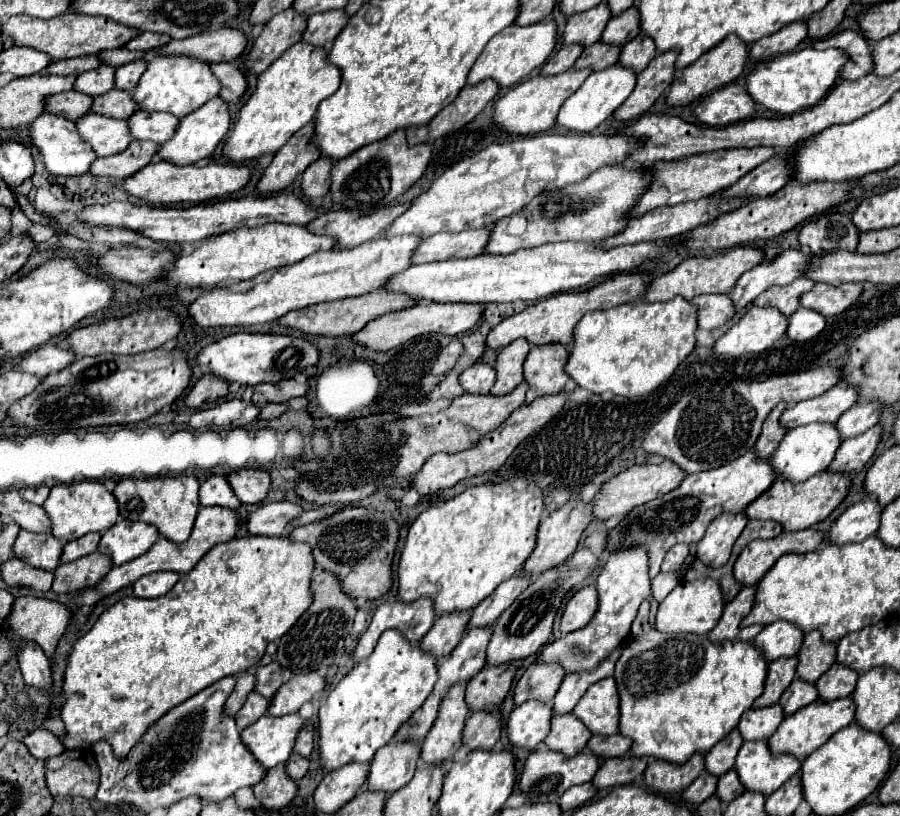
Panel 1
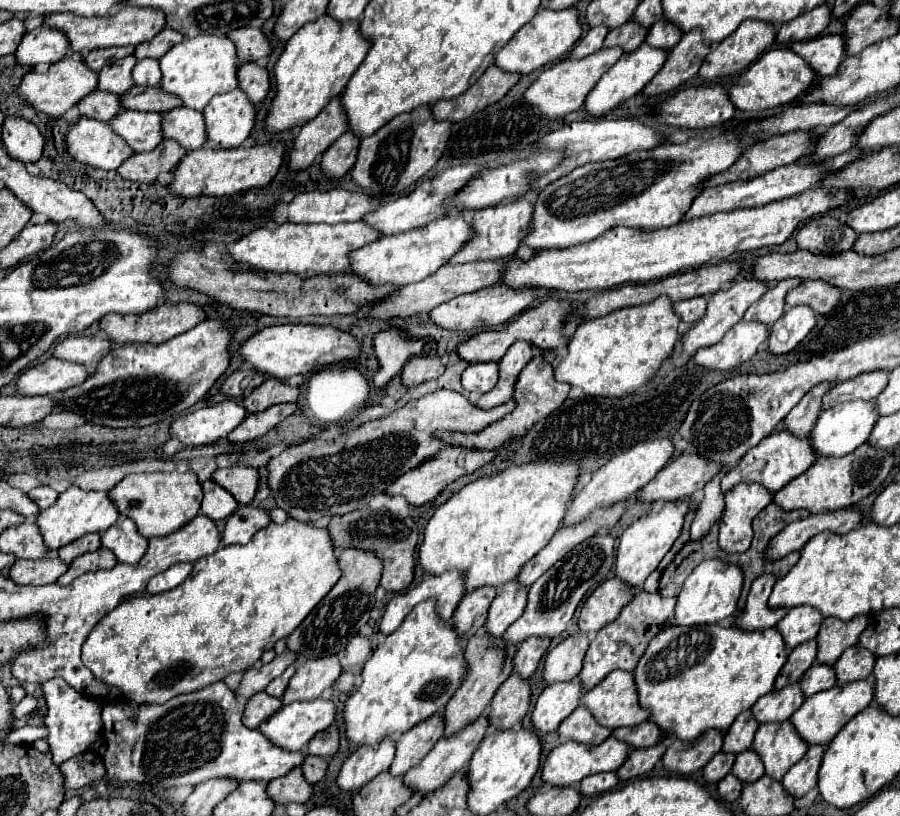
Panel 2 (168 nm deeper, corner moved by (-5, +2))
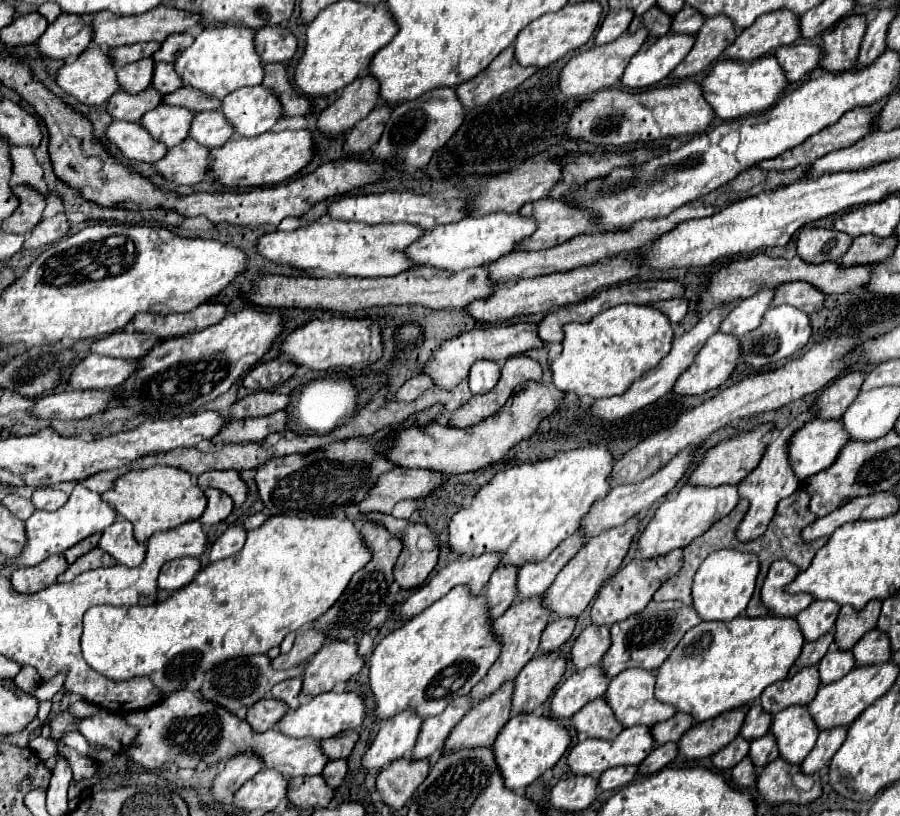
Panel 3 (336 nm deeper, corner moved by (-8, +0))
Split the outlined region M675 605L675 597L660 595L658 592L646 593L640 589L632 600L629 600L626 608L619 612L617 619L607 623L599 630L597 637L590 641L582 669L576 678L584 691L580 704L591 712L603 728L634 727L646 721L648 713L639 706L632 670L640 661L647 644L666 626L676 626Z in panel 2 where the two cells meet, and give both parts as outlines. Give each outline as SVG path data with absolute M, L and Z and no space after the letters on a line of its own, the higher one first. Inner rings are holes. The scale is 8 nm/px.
M642 589L638 590L632 600L629 600L626 608L619 612L617 619L607 623L599 630L597 637L590 641L583 658L582 669L576 677L582 685L582 690L587 692L593 689L611 671L632 672L647 648L647 644L666 626L676 626L674 620L675 605L675 597L660 595L658 592L646 593Z
M611 671L593 689L584 692L580 704L591 712L603 728L634 727L648 716L639 706L635 680L630 671Z

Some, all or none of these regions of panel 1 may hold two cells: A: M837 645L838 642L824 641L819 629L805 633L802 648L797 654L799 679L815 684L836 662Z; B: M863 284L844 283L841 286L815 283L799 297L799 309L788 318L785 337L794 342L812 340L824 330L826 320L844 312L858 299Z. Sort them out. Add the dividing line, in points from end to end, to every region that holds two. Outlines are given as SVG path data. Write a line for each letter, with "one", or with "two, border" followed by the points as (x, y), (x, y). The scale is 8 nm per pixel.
A: one
B: two, border (799, 306), (811, 308), (825, 317)

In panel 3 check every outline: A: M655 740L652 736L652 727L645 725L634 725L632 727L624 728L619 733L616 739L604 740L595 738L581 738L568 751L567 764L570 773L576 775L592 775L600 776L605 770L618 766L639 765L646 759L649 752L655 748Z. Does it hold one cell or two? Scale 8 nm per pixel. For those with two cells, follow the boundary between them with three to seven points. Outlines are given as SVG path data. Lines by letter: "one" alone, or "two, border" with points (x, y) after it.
A: one

